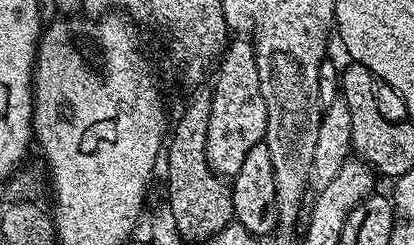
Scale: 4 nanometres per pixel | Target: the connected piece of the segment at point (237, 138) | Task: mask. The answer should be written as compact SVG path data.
M238 37L227 46L221 56L218 67L218 80L212 86L212 117L208 117L208 161L210 168L223 177L233 177L240 173L240 164L248 157L252 145L263 142L266 138L266 106L264 97L258 94L258 71L254 68L254 45L249 38Z

